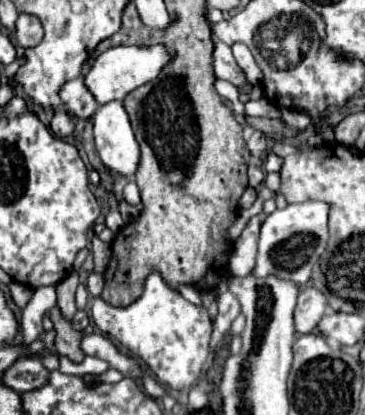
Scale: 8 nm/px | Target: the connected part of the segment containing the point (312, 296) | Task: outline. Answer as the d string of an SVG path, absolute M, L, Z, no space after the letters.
M314 286L302 288L298 294L296 310L294 310L296 332L310 334L320 322L320 318L324 316L326 306L328 306L328 300L324 298L324 294L320 294L320 290L316 290Z

